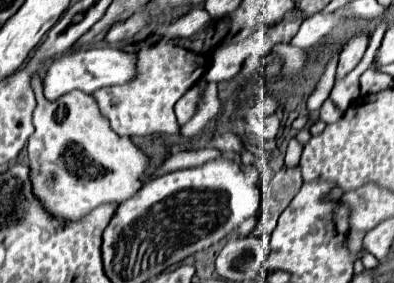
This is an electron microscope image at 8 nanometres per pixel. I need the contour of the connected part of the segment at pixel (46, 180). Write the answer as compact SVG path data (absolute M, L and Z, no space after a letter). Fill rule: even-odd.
M35 87L37 107L33 111L33 135L29 137L29 167L33 193L55 217L81 219L103 203L121 203L141 189L141 175L147 167L147 157L131 143L109 129L109 121L97 109L91 95L73 91L57 101L45 101L41 89ZM71 145L77 145L81 155L75 155Z

